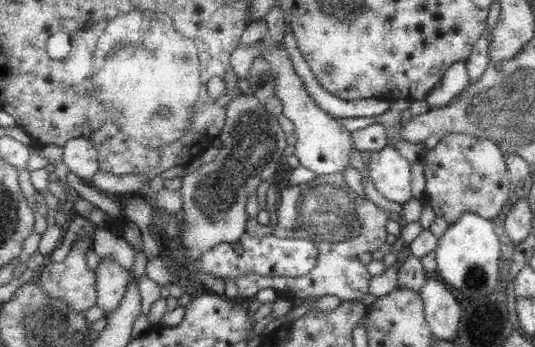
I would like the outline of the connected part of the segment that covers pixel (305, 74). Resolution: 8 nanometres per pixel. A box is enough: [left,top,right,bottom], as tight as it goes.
[282,27,388,118]

